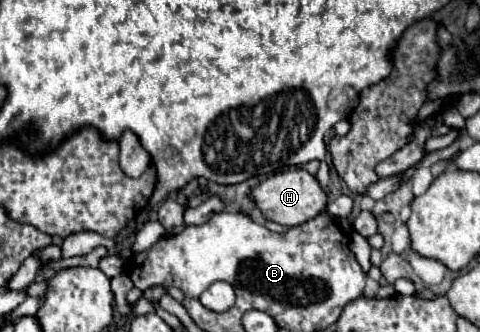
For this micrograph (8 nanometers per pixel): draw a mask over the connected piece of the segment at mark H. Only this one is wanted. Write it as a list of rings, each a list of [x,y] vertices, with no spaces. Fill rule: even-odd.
[[[304,168],[286,170],[286,172],[266,178],[264,182],[260,182],[258,186],[254,186],[250,190],[250,200],[260,208],[260,212],[264,214],[266,220],[282,224],[286,228],[300,226],[306,220],[318,216],[326,208],[326,202],[328,202],[318,180],[312,174],[308,174]]]

